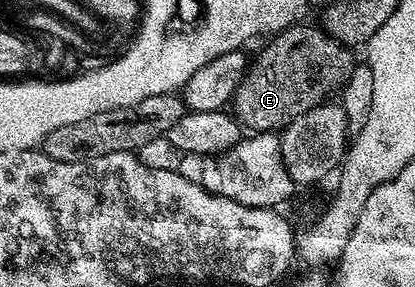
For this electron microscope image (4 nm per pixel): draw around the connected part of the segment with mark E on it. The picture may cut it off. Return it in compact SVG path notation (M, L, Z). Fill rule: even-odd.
M297 22L284 29L283 32L275 33L272 40L254 59L249 63L242 82L236 87L230 101L231 111L245 129L253 133L276 132L289 125L292 120L302 114L306 114L311 108L318 107L329 99L328 96L339 93L344 84L350 78L354 67L352 60L353 49L346 44L339 44L332 36L324 31L323 27L311 28L305 22Z

